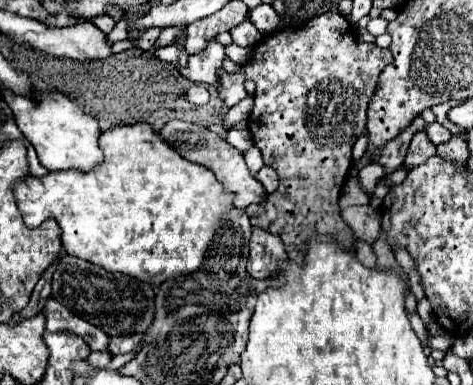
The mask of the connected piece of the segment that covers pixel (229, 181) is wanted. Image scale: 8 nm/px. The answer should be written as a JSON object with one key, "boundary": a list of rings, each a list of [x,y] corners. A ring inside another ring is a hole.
{"boundary":[[[172,120],[168,122],[162,130],[160,130],[160,136],[174,148],[178,150],[180,156],[184,156],[186,160],[190,162],[196,162],[196,164],[202,164],[206,168],[210,168],[216,176],[216,180],[224,186],[224,192],[228,194],[234,194],[234,200],[232,204],[236,208],[248,208],[250,204],[262,204],[266,200],[266,190],[264,186],[254,180],[254,176],[250,174],[250,170],[246,168],[246,162],[244,162],[244,156],[232,148],[228,142],[220,140],[214,132],[210,132],[208,128],[200,126],[200,124],[190,124],[190,122],[182,122],[182,120]]]}

